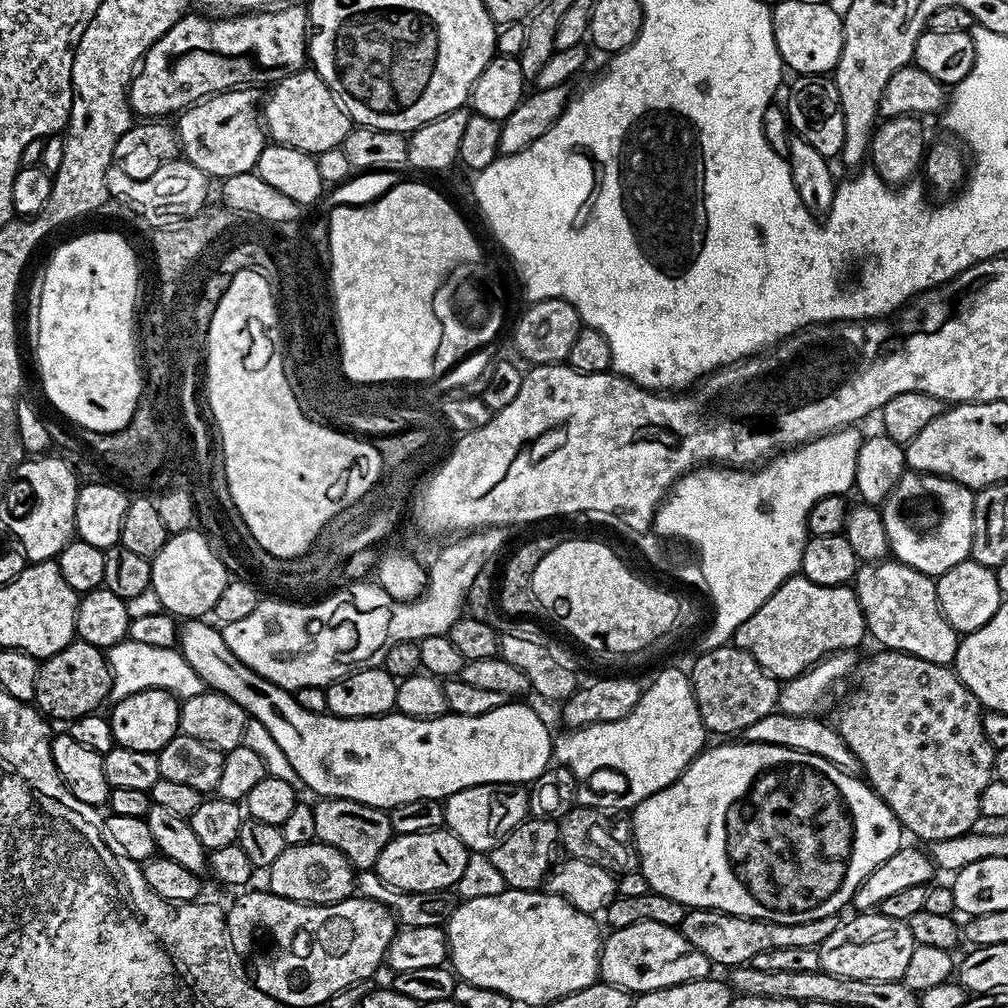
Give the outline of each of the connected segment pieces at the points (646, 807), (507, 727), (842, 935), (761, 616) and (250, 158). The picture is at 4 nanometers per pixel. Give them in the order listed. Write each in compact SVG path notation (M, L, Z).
M720 743L724 744L705 747L673 784L637 804L631 813L632 836L636 839L636 853L640 855L638 870L646 878L649 889L666 898L674 898L674 902L683 904L688 910L712 908L715 912L725 912L731 916L745 916L751 920L769 920L779 924L814 922L818 918L843 913L843 908L847 909L851 905L858 886L862 886L867 876L902 846L900 820L888 809L888 803L876 795L859 775L843 772L838 766L826 762L826 758L818 758L818 754L806 754L786 746L769 744Z
M188 618L179 625L178 650L184 655L186 662L190 662L194 674L198 674L201 685L238 702L238 706L242 706L242 710L255 723L257 720L268 731L269 738L280 747L280 752L284 755L281 757L290 766L294 766L305 789L309 793L317 792L315 795L320 798L353 800L385 810L402 802L443 802L450 794L479 784L531 785L533 780L548 771L554 756L553 733L548 733L543 718L534 709L520 704L524 702L507 702L488 713L478 714L477 717L445 714L429 720L419 720L389 714L345 720L343 716L302 710L289 689L278 687L274 682L250 670L250 666L243 664L230 650L230 646L226 646L223 631L207 619Z
M876 910L856 914L853 920L845 919L834 934L820 944L820 971L838 974L838 978L903 980L916 945L905 921L886 918Z
M797 574L782 582L782 586L778 586L778 590L774 590L774 594L770 594L770 598L766 598L766 602L762 602L762 606L758 606L758 610L750 614L750 618L746 618L742 626L738 626L734 644L737 648L745 648L758 662L758 666L762 666L771 676L783 682L802 674L831 652L859 649L863 640L866 640L864 615L855 587L842 584L822 586L810 582L802 574Z
M241 86L235 90L217 92L215 96L205 96L195 104L179 113L178 121L174 124L175 135L178 137L179 151L183 159L189 160L198 170L202 170L209 178L223 178L234 174L246 174L255 169L258 158L266 146L266 129L258 111L258 100L252 93L253 89Z

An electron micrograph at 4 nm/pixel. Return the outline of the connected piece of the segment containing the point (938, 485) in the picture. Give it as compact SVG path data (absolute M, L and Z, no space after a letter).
M905 470L880 508L888 551L900 563L938 578L972 555L973 489L932 472Z

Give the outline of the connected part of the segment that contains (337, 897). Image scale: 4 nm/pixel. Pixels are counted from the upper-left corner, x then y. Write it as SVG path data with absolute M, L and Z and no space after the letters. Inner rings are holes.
M319 842L290 844L266 870L267 891L299 904L337 904L354 892L354 869L334 846Z

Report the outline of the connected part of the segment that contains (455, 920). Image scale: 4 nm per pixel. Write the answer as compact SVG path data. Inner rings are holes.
M505 887L504 892L494 894L494 898L474 898L457 903L446 925L450 964L463 983L498 990L517 1005L548 1006L566 994L574 994L574 990L597 983L602 931L596 920L595 915L579 912L570 906L570 902L547 891Z

